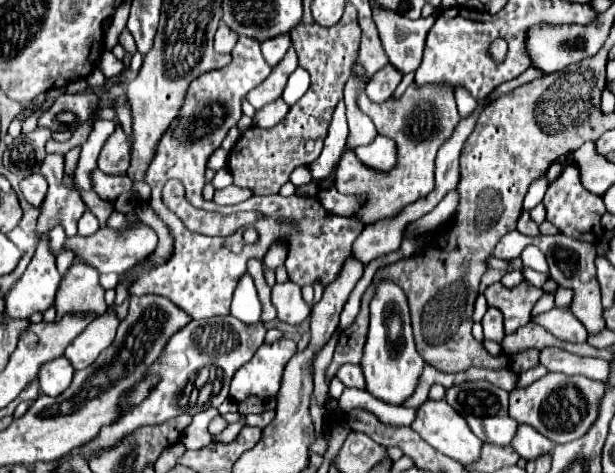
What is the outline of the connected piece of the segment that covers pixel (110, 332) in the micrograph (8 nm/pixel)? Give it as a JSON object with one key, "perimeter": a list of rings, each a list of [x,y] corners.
{"perimeter":[[[130,280],[122,282],[116,286],[116,300],[114,304],[108,308],[108,312],[100,318],[96,318],[96,322],[90,322],[88,328],[74,338],[74,342],[66,348],[64,356],[72,362],[72,366],[76,370],[82,370],[82,368],[88,368],[90,364],[96,362],[96,358],[112,344],[114,336],[116,336],[116,328],[118,328],[118,316],[114,312],[116,304],[120,304],[124,298],[128,298],[128,292],[126,292],[126,284]]]}

